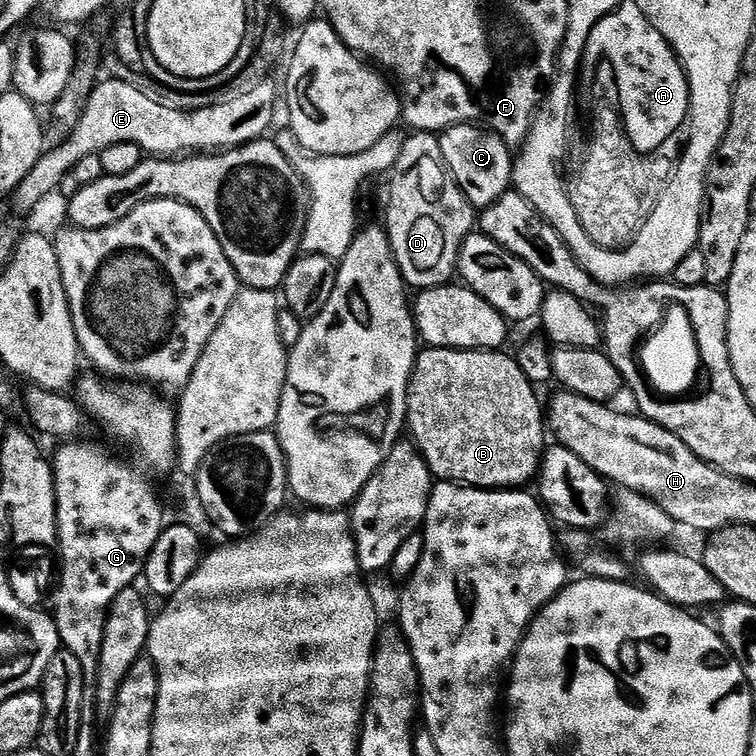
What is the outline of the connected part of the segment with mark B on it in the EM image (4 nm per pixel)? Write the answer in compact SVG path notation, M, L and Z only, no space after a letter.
M425 347L416 357L416 370L408 386L408 418L406 421L410 439L416 449L424 455L433 477L437 481L449 484L462 484L469 488L486 488L489 490L520 490L528 483L537 479L540 470L540 458L544 454L546 441L544 441L544 428L546 432L546 412L540 408L540 400L536 397L537 389L528 380L526 374L519 368L515 355L504 350L465 350L463 348L430 348Z

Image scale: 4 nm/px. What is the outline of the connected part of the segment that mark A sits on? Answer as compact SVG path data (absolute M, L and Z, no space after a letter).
M630 6L617 12L612 20L604 20L592 40L593 54L604 48L604 52L612 56L616 72L620 72L620 92L624 92L624 112L628 112L634 147L639 152L655 154L660 149L660 140L664 140L664 136L680 124L680 116L684 116L684 76L680 76L672 52L668 52L664 40L644 24L644 16Z

